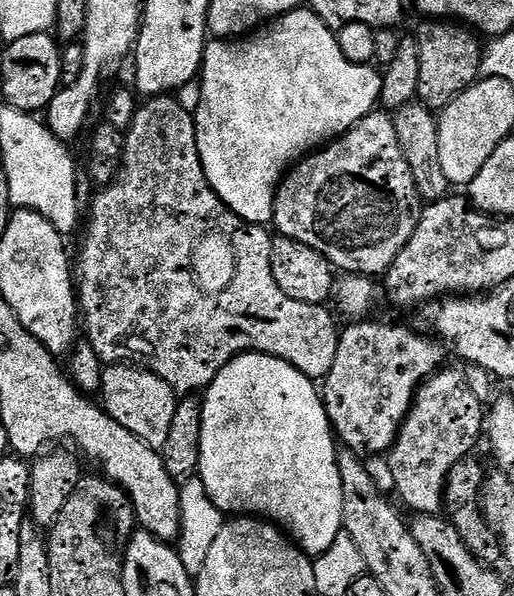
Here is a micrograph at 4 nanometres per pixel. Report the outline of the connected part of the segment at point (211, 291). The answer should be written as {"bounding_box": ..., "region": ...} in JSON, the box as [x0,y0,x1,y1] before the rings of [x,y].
{"bounding_box":[76,96,339,397],"region":[[[149,96],[138,108],[133,123],[123,138],[122,161],[119,164],[118,177],[108,187],[103,187],[93,196],[88,208],[90,220],[86,223],[86,236],[82,239],[82,252],[76,255],[76,294],[80,304],[80,319],[87,331],[88,341],[103,364],[121,363],[124,357],[133,357],[139,364],[156,372],[179,396],[185,397],[209,387],[211,381],[237,355],[247,351],[259,351],[261,355],[280,357],[288,361],[300,373],[304,373],[315,381],[325,380],[332,369],[332,361],[336,357],[339,324],[334,324],[330,316],[329,306],[321,303],[305,303],[296,301],[276,285],[276,277],[272,277],[272,235],[261,224],[248,223],[237,214],[215,192],[204,173],[203,162],[200,161],[199,146],[196,145],[196,131],[193,112],[182,107],[175,96]]]}

